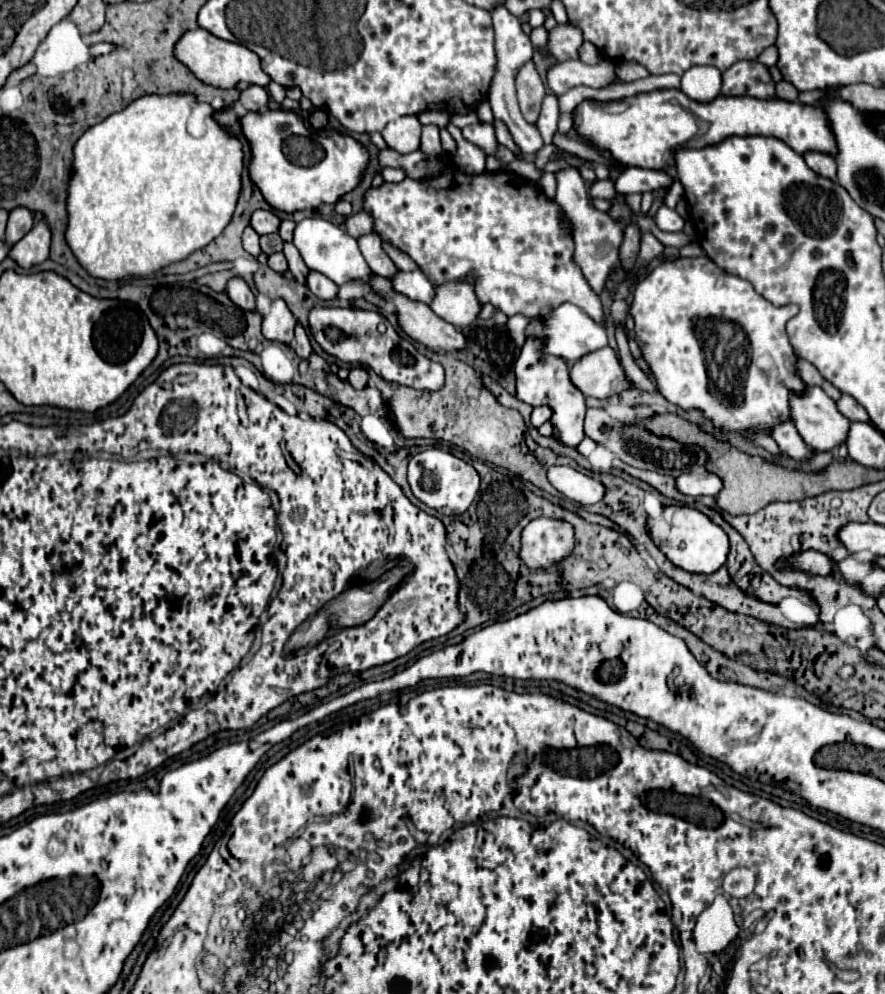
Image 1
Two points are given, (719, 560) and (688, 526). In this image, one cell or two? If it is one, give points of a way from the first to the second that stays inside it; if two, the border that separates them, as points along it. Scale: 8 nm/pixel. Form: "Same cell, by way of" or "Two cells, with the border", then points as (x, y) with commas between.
Same cell, by way of (703, 543)

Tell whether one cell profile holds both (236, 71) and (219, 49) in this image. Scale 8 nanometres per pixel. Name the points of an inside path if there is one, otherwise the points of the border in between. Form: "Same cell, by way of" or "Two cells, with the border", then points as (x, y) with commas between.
Same cell, by way of (231, 60)

